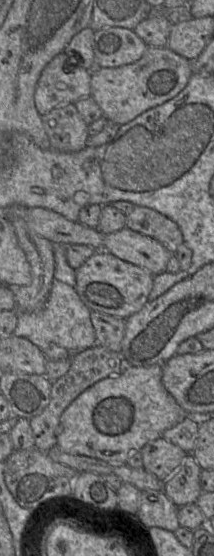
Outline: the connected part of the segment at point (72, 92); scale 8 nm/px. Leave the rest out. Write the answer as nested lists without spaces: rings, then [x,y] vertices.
[[[64,53],[42,70],[35,90],[35,106],[41,116],[52,109],[91,95],[92,71],[74,65]]]

